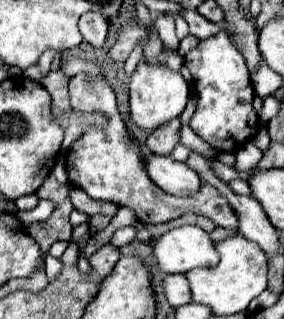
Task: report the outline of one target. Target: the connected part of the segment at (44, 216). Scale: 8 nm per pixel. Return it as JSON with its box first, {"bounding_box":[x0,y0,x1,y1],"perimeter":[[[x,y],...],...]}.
{"bounding_box":[16,200,54,228],"perimeter":[[[40,200],[38,206],[32,208],[32,210],[28,210],[28,212],[16,212],[16,218],[22,220],[22,224],[28,228],[32,222],[44,222],[44,220],[48,220],[50,214],[52,214],[52,210],[54,210],[54,204],[50,200]]]}

